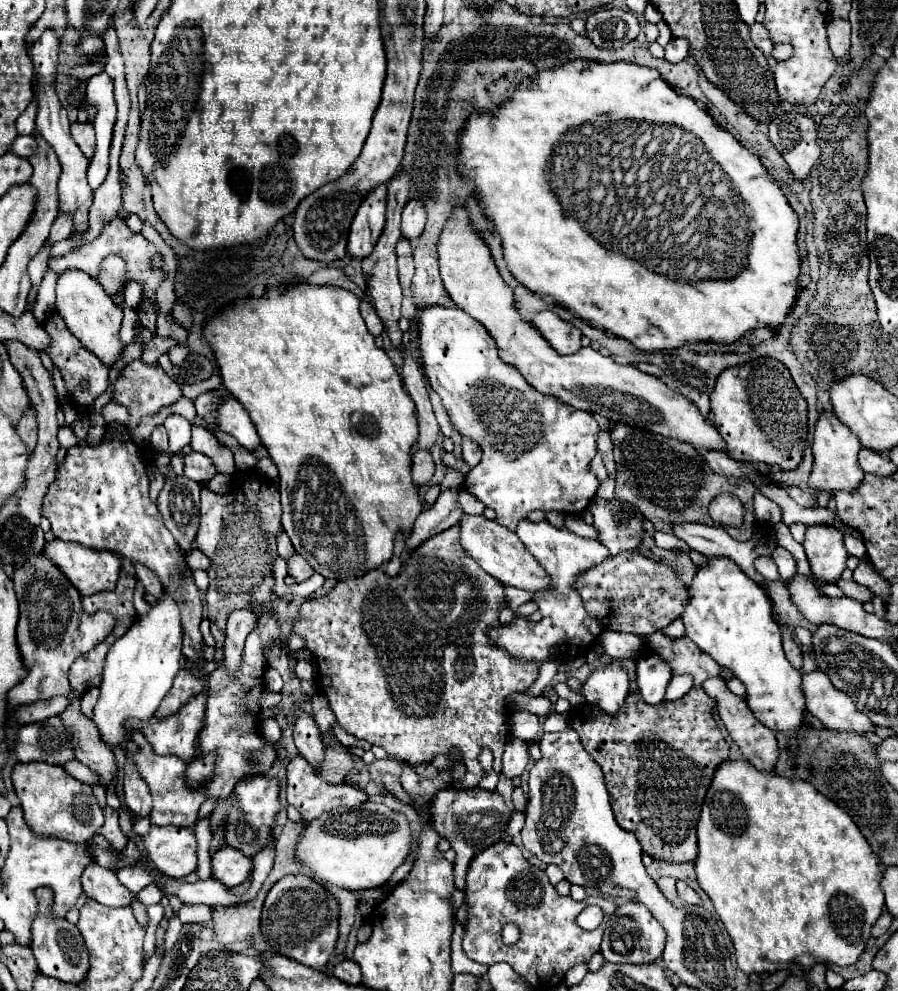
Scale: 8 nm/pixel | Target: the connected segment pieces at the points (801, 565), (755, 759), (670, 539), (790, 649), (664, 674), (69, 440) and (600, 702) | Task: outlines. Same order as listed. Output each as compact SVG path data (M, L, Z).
M780 522L780 524L774 526L774 540L776 540L778 546L784 546L784 548L794 556L796 566L798 566L798 572L810 576L810 564L808 564L808 560L806 560L804 548L802 548L802 544L798 544L798 542L792 538L792 534L790 534L790 530L788 530L788 526L786 526L784 522Z
M720 676L708 678L708 680L702 684L702 688L704 688L704 692L716 702L718 716L720 716L720 720L724 722L724 726L726 726L730 738L740 746L744 758L746 758L750 764L754 764L758 770L766 770L766 772L768 772L768 770L774 770L776 760L778 760L778 744L776 744L774 732L768 730L764 724L760 724L760 722L754 718L752 710L748 710L748 704L746 704L742 698L738 698L736 694L732 694L732 692L728 690L724 678L720 678Z
M655 531L653 535L656 545L660 548L671 550L674 548L683 549L685 552L690 552L690 547L683 541L674 536L673 534Z
M784 638L782 644L784 644L784 654L786 654L788 662L790 662L794 668L800 670L800 668L802 668L802 650L800 650L800 646L794 642L794 638Z
M646 654L636 660L636 682L646 704L658 704L664 700L664 690L670 678L670 668L654 654Z
M60 426L60 430L58 430L58 442L60 442L61 447L69 449L71 446L77 445L79 439L68 426Z
M618 666L594 670L582 686L582 694L588 704L594 702L600 710L614 716L628 696L628 676Z

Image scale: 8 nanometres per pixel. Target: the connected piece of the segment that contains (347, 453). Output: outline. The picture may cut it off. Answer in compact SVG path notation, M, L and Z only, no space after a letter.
M306 282L280 284L276 288L266 288L266 292L260 298L246 296L246 298L238 298L238 300L226 304L202 328L202 336L214 352L214 360L218 364L224 388L250 414L252 424L256 426L256 432L260 436L260 442L268 448L270 458L274 460L274 464L280 470L278 488L282 494L282 508L284 508L284 512L282 512L284 532L292 540L296 552L300 556L304 556L308 560L308 564L318 574L322 574L324 578L334 578L334 580L356 578L356 576L380 566L382 562L390 560L396 530L398 528L402 532L410 530L414 520L422 512L418 488L412 486L412 478L410 478L410 448L416 444L416 438L418 438L418 424L414 418L414 402L404 392L402 378L396 372L392 358L382 348L376 346L374 336L366 330L366 324L364 324L364 318L360 316L358 304L360 304L360 300L344 288L316 286L316 284L306 284Z

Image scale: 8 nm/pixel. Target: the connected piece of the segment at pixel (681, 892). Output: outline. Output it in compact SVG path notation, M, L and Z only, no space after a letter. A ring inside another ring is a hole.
M682 880L676 882L676 892L678 892L678 898L684 900L686 904L700 904L700 896L688 884L684 884Z

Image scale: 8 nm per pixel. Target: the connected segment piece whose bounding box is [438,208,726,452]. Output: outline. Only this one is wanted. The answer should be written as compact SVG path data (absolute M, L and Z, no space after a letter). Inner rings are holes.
M464 208L454 210L452 218L444 226L438 248L440 274L454 304L472 318L476 318L490 332L490 336L498 344L502 360L518 366L522 376L538 392L556 396L562 402L576 406L578 410L600 414L610 422L638 426L666 438L688 442L702 452L726 452L726 444L716 426L706 420L704 414L700 414L694 402L684 398L684 394L668 388L660 378L644 374L630 364L622 366L594 348L580 348L572 356L556 354L554 348L538 334L538 330L534 330L530 322L524 322L520 318L512 300L514 296L510 286L498 274L488 246L470 226Z

